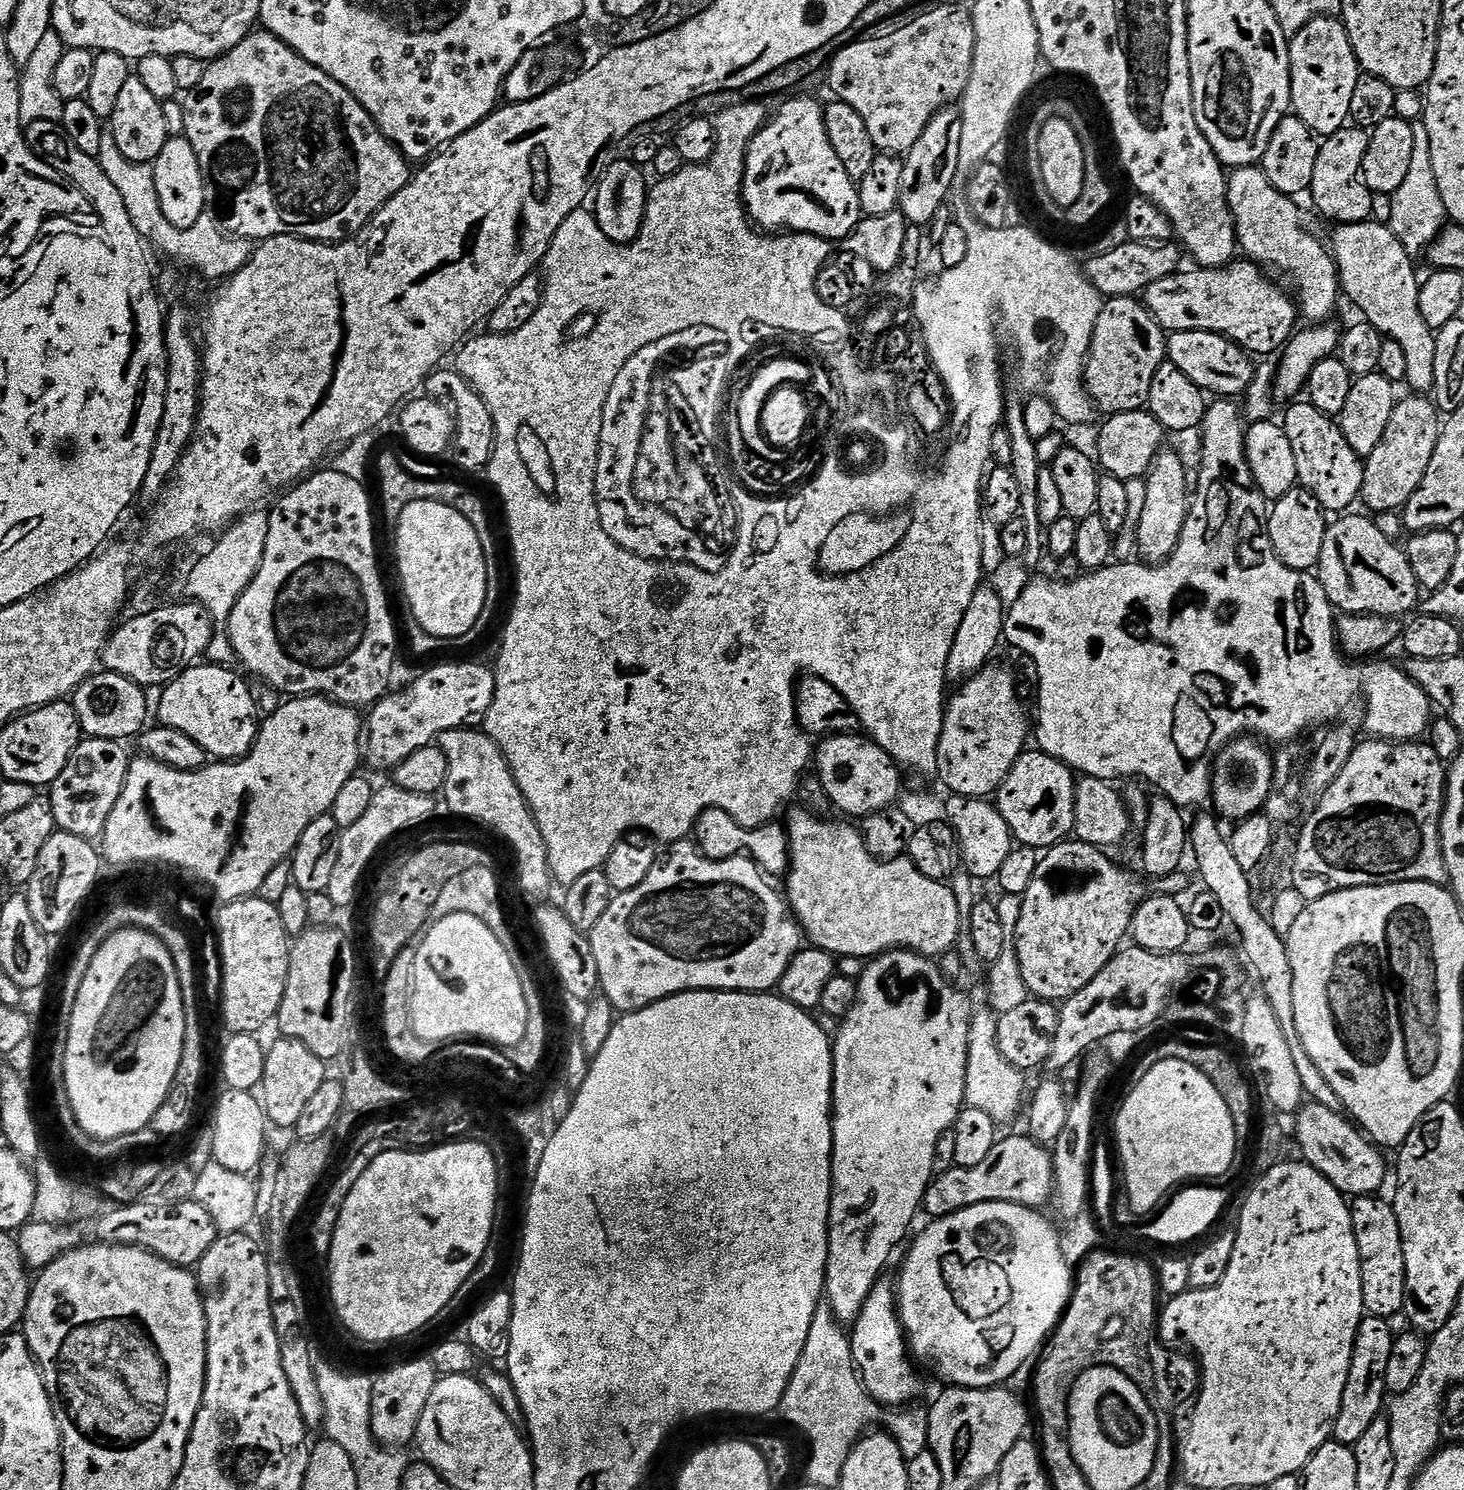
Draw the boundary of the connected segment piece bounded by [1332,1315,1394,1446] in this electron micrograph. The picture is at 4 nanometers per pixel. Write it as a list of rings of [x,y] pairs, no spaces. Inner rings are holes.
[[[1365,1315],[1364,1321],[1358,1326],[1354,1354],[1350,1362],[1350,1374],[1346,1378],[1346,1390],[1342,1394],[1342,1406],[1338,1410],[1336,1425],[1332,1431],[1335,1443],[1355,1446],[1358,1438],[1370,1430],[1375,1420],[1381,1419],[1386,1408],[1384,1396],[1386,1389],[1386,1366],[1390,1363],[1390,1350],[1394,1339],[1394,1331],[1383,1316]]]

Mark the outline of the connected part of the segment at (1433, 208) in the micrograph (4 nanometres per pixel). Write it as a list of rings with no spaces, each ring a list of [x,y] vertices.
[[[1422,120],[1411,123],[1414,133],[1414,151],[1410,160],[1410,172],[1402,186],[1391,193],[1392,215],[1388,222],[1391,232],[1402,243],[1403,249],[1413,256],[1419,257],[1427,251],[1429,245],[1439,236],[1447,221],[1445,204],[1437,188],[1437,178],[1430,157],[1430,138]]]

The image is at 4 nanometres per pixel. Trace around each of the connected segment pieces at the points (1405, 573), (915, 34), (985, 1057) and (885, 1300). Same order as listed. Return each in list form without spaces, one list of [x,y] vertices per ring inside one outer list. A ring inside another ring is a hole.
[[[1344,514],[1333,519],[1326,530],[1326,538],[1322,542],[1322,554],[1318,565],[1318,579],[1326,590],[1326,598],[1333,609],[1344,614],[1363,614],[1365,616],[1391,616],[1404,618],[1412,607],[1422,600],[1420,583],[1414,578],[1414,570],[1408,561],[1407,551],[1400,548],[1395,539],[1382,530],[1378,530],[1375,519],[1367,520],[1364,516]]]
[[[940,4],[929,12],[923,12],[916,14],[921,16],[913,15],[909,24],[885,36],[856,38],[852,43],[843,45],[826,68],[828,84],[833,92],[831,95],[854,106],[854,110],[862,114],[862,122],[866,122],[866,130],[870,130],[870,138],[874,138],[874,146],[880,154],[907,154],[914,142],[922,138],[932,119],[943,108],[955,105],[961,99],[970,82],[975,50],[971,11],[967,7],[959,8],[956,4]]]
[[[981,1002],[980,1005],[973,1007],[970,1012],[970,1034],[968,1035],[968,1057],[966,1058],[966,1090],[964,1091],[964,1102],[969,1108],[977,1108],[983,1110],[986,1114],[990,1114],[990,1118],[996,1120],[997,1125],[1004,1126],[1007,1120],[1012,1120],[1016,1115],[1021,1115],[1022,1105],[1026,1100],[1026,1092],[1024,1096],[1024,1076],[1025,1073],[1021,1069],[1015,1068],[1010,1062],[1006,1062],[1006,1058],[1002,1058],[1002,1050],[998,1050],[998,1016],[990,1009],[987,1003]]]
[[[881,1278],[876,1281],[870,1298],[862,1306],[856,1323],[851,1325],[852,1363],[860,1373],[865,1393],[880,1404],[889,1404],[896,1410],[899,1404],[908,1404],[920,1392],[920,1380],[916,1377],[917,1365],[909,1350],[900,1314],[896,1310],[896,1290],[893,1281]]]

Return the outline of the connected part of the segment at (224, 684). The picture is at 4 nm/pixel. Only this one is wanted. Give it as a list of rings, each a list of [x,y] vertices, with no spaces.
[[[197,662],[187,668],[178,678],[174,678],[169,684],[163,685],[159,693],[160,705],[155,705],[154,716],[159,723],[174,730],[180,730],[187,738],[192,738],[209,757],[220,762],[235,762],[241,760],[254,746],[256,735],[260,732],[262,723],[258,713],[258,700],[248,689],[248,684],[236,672],[231,672],[231,667],[211,662]]]

